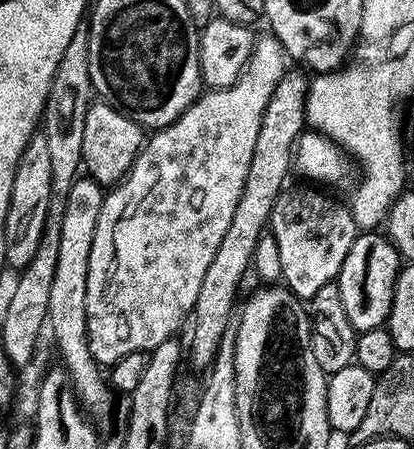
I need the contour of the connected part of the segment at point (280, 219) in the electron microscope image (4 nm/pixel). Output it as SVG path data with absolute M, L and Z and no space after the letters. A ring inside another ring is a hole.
M304 185L283 189L270 213L269 229L279 244L281 281L297 298L308 300L324 284L337 279L344 256L348 256L348 248L352 248L360 231L345 201L337 202L322 191L325 189L313 190L313 185Z

